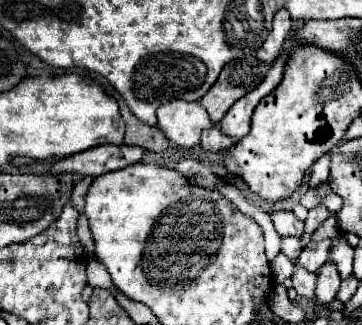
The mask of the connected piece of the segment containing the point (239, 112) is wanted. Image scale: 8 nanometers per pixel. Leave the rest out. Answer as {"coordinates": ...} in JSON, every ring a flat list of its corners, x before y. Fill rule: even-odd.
{"coordinates":[[286,49,286,51,276,59,276,63,272,65,272,69,270,69,270,73,266,75,266,79,264,79,254,91,250,91,244,99,236,101,236,103,230,107,230,111,226,113,226,117,218,123,218,127,220,127,220,131,222,131,224,135,234,137,234,139,242,139,244,135,248,135,248,131,250,131,250,121,252,121,252,113,254,113,256,105,258,105,270,91,274,91,276,85,280,83,282,73,284,73,284,63,286,63,288,55,290,55,290,49]]}

